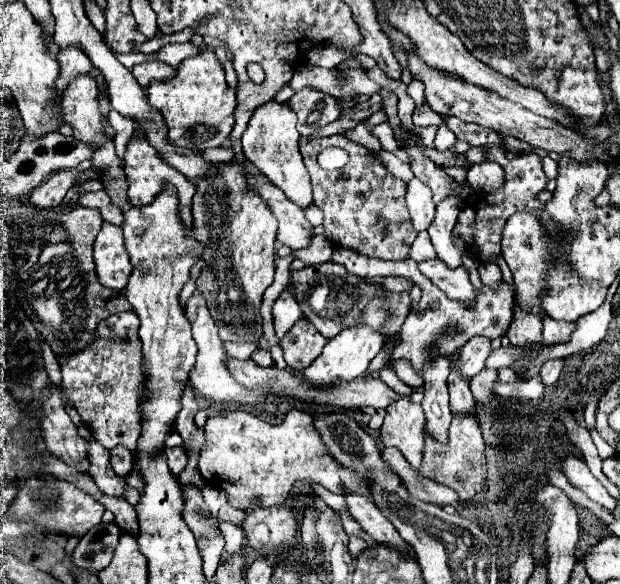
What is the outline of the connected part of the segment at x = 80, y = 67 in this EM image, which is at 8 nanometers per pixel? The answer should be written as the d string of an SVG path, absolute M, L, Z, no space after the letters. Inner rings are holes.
M66 48L66 50L60 50L58 56L56 56L58 64L60 64L60 74L56 78L56 94L62 96L66 86L80 74L86 74L92 70L92 64L88 60L88 56L78 50L78 48Z

